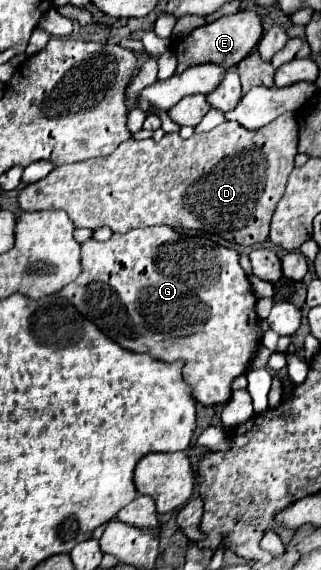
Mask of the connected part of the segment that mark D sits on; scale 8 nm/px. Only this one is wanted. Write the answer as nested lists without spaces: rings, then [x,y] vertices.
[[[284,112],[264,128],[254,131],[246,130],[235,121],[225,121],[210,132],[194,134],[188,140],[178,134],[166,134],[160,142],[154,142],[152,138],[128,138],[110,156],[56,166],[46,178],[28,184],[20,192],[18,202],[24,212],[64,210],[76,228],[96,230],[100,226],[110,226],[112,232],[126,234],[134,228],[166,224],[172,228],[212,232],[228,242],[252,246],[268,238],[270,218],[286,188],[288,174],[294,168],[296,146],[298,122],[294,112]]]

